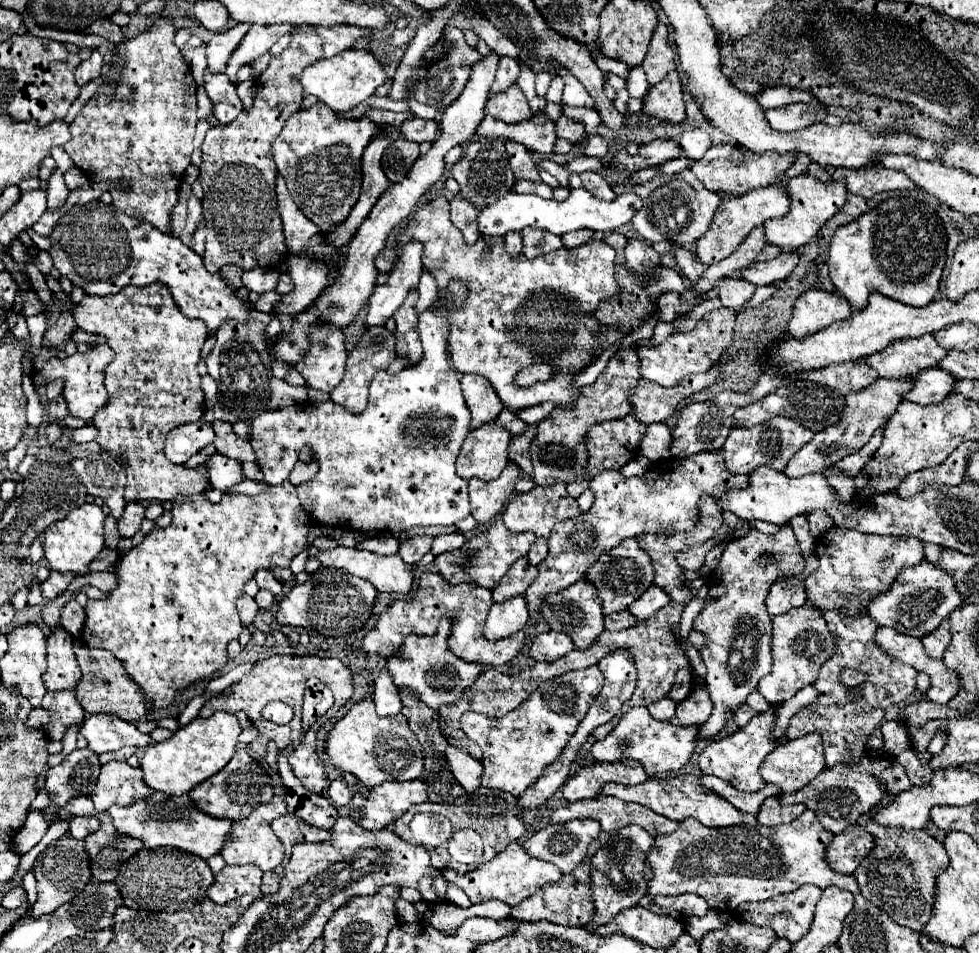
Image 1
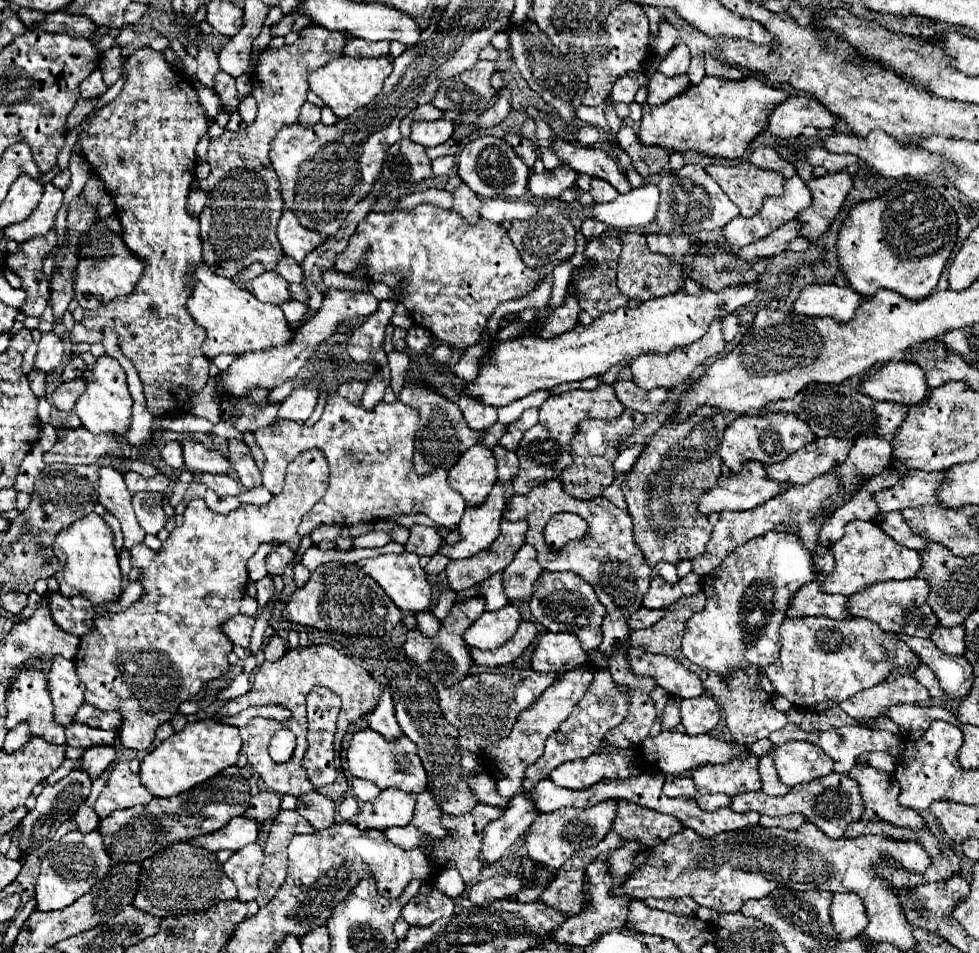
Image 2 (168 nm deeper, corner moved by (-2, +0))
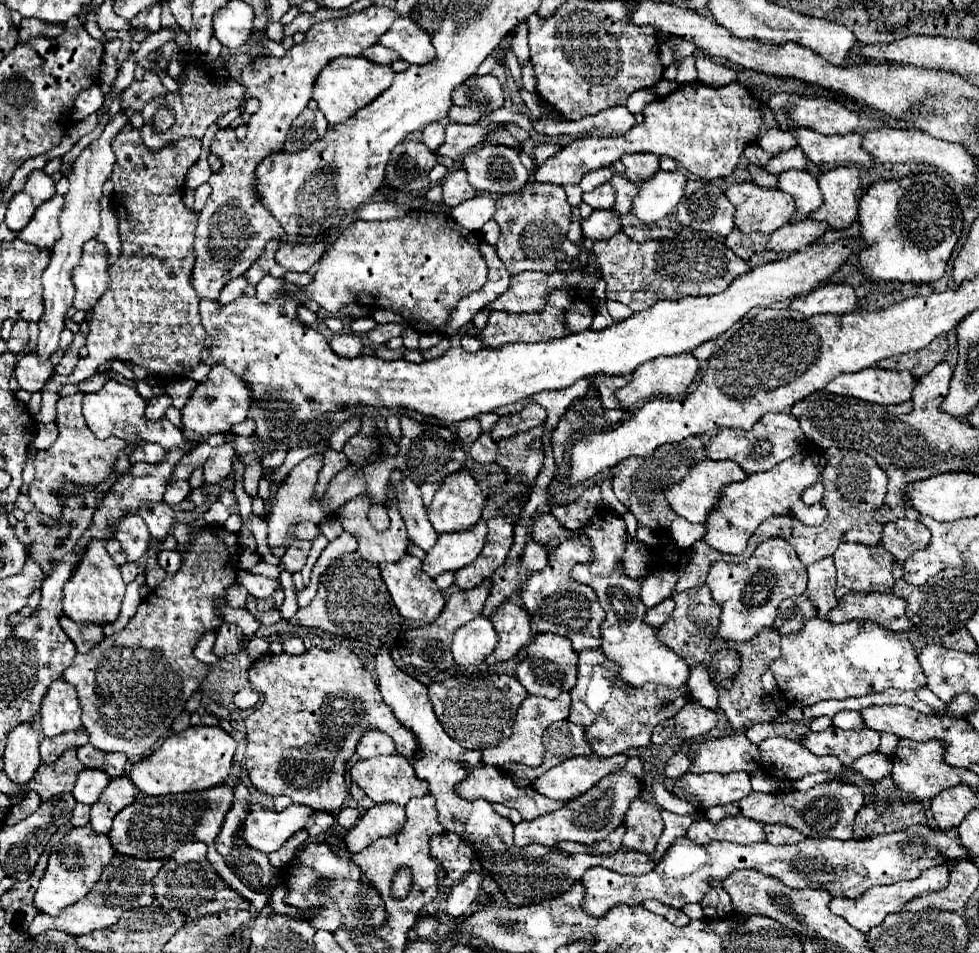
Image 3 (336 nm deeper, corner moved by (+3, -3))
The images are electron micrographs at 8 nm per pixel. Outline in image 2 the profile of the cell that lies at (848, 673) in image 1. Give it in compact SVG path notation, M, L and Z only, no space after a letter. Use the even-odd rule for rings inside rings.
M785 617L781 643L781 655L765 669L765 675L771 679L775 693L795 707L809 707L825 699L843 701L881 683L897 665L919 667L917 657L897 641L895 633L887 633L879 625L857 617L843 621L829 617Z

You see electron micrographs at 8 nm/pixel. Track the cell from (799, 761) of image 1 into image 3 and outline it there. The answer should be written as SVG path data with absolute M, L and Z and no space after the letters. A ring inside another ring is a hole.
M772 736L758 748L762 754L764 770L780 780L798 780L814 772L838 774L842 768L842 762L836 756L816 756L802 744L784 736Z

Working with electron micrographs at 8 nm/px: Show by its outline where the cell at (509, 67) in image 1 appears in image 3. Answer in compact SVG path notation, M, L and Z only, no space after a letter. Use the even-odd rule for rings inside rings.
M448 124L446 126L446 140L436 150L436 154L460 158L462 154L470 152L470 148L478 146L486 140L486 134L504 126L490 126L490 128L476 128L476 124Z

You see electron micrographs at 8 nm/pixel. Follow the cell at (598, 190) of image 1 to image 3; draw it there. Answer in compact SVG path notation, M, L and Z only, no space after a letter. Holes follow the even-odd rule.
M608 182L594 188L594 190L590 190L590 192L586 192L586 194L582 194L582 202L592 206L594 210L596 208L612 208L614 200L616 200L616 190Z

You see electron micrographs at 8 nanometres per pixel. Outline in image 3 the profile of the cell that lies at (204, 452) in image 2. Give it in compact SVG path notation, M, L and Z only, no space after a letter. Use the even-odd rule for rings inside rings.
M108 380L100 392L84 394L82 410L84 410L84 418L86 418L88 428L100 440L104 440L108 436L118 436L118 438L126 440L128 444L136 444L138 440L142 440L142 442L156 442L156 444L160 444L166 450L176 448L180 444L188 444L184 440L180 428L176 428L174 424L170 424L166 418L156 420L156 422L148 420L146 414L144 414L146 400L136 392L136 388L120 384L116 380Z

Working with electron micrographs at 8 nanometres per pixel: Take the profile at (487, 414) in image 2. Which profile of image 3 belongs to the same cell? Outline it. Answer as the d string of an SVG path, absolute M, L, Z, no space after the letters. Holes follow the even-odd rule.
M472 418L472 420L464 420L464 422L460 422L460 424L456 424L456 436L458 436L458 440L462 442L462 444L472 444L478 436L480 436L480 424L478 424L478 420L476 418Z

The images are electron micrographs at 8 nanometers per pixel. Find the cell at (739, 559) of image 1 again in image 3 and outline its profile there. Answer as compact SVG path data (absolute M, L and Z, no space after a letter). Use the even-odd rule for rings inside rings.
M772 538L760 544L754 556L742 564L712 564L710 574L706 578L706 586L712 590L712 598L722 606L722 618L716 636L736 642L750 640L762 628L772 626L778 604L784 598L804 594L806 584L806 566L798 560L794 548L780 538Z

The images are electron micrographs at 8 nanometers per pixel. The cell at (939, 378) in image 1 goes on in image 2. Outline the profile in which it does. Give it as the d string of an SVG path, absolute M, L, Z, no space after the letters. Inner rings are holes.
M891 361L861 381L859 391L865 391L877 401L917 405L929 395L929 385L925 371L919 365L907 361Z

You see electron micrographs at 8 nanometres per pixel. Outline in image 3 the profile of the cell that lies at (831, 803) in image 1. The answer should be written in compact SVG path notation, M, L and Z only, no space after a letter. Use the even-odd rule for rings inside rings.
M824 782L806 792L798 790L782 790L782 792L750 792L746 798L736 800L736 804L714 806L704 812L704 818L710 822L720 822L726 816L744 816L758 820L762 824L784 824L800 830L806 838L838 838L850 840L852 824L856 816L856 786L846 782Z

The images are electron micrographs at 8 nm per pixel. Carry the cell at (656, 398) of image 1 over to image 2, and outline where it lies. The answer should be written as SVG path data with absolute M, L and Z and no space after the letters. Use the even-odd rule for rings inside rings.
M625 367L625 369L621 369L621 373L615 381L615 393L627 409L635 409L635 411L641 411L643 415L651 415L669 399L671 389L667 389L667 387L659 387L659 389L651 389L651 391L639 389L633 383L633 375L631 375L629 367Z

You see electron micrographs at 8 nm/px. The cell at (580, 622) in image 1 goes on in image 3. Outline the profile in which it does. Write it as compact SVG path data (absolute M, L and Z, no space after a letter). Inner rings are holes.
M586 534L568 538L550 554L546 568L532 572L520 588L524 608L528 610L538 632L554 632L554 634L570 638L576 652L586 650L586 648L600 648L602 644L600 624L604 622L604 610L598 602L598 596L590 586L584 586L570 578L570 570L574 564L592 562L594 556L590 548L592 544Z

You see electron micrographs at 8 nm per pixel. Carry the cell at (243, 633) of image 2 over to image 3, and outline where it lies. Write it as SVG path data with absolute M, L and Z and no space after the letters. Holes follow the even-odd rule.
M223 623L218 630L218 638L214 642L214 654L216 656L226 656L226 654L236 654L240 650L240 637L234 624Z

